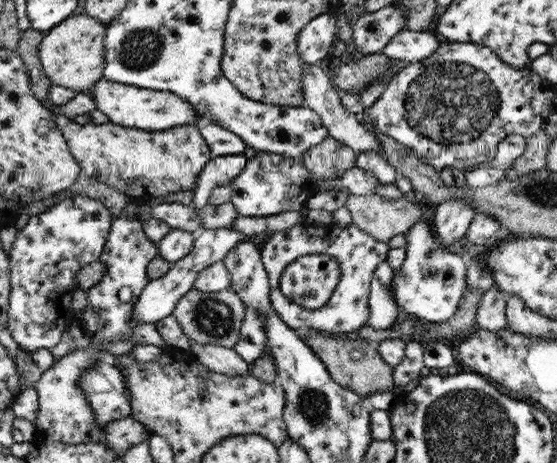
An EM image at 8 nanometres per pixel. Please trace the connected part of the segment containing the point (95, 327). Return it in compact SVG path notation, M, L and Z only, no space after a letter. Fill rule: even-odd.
M122 215L116 217L111 225L111 234L107 238L106 249L103 250L99 262L106 266L106 274L102 282L87 290L89 295L88 305L81 309L85 334L94 342L111 343L117 341L132 340L138 345L152 344L165 347L161 334L152 323L137 322L133 319L133 308L145 286L151 281L147 277L149 262L157 256L156 244L151 242L143 232L142 224L138 220L128 220ZM123 287L129 287L133 292L130 302L121 302L119 291Z

